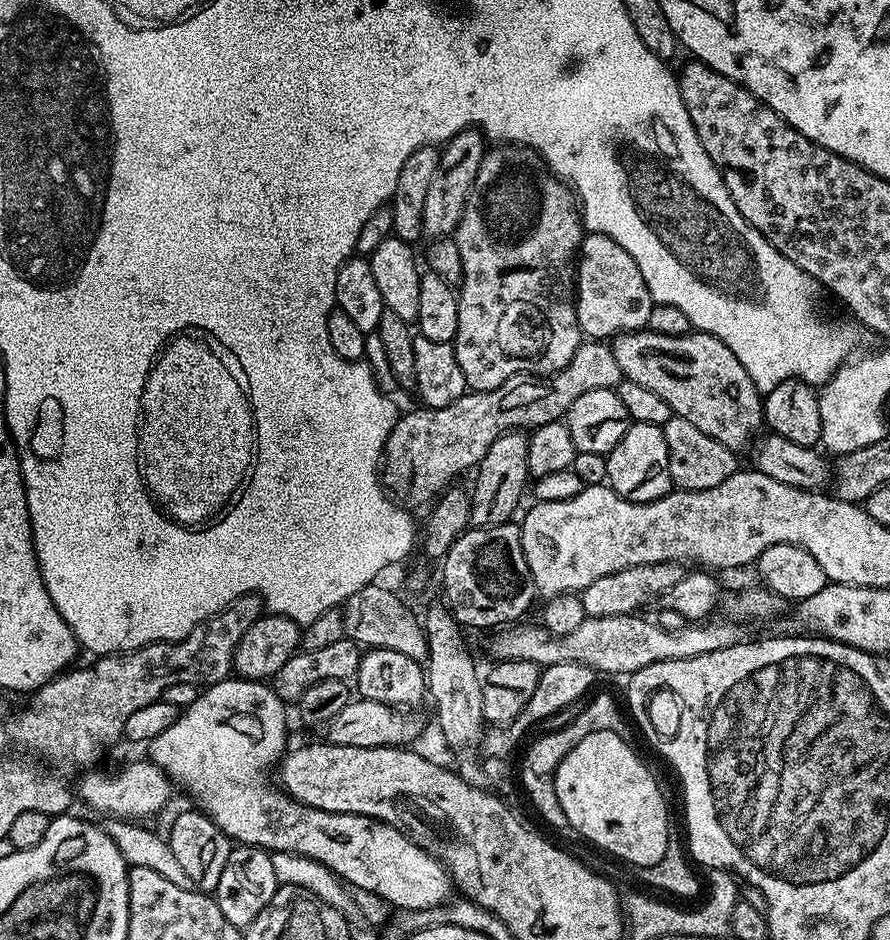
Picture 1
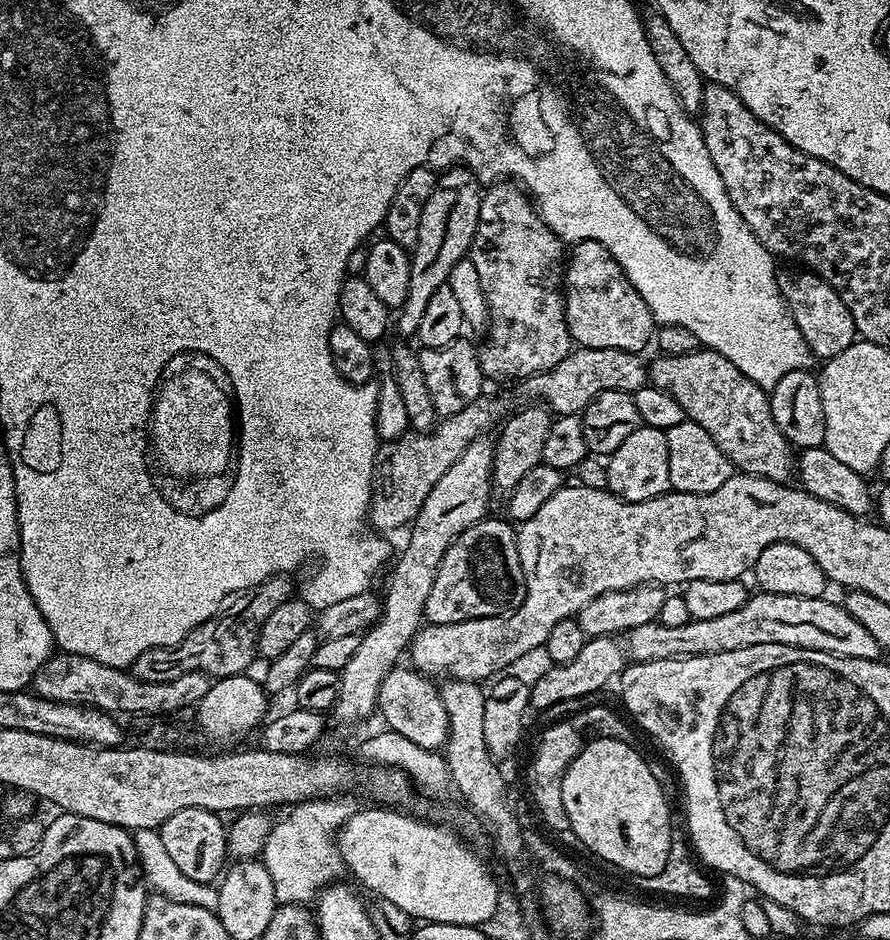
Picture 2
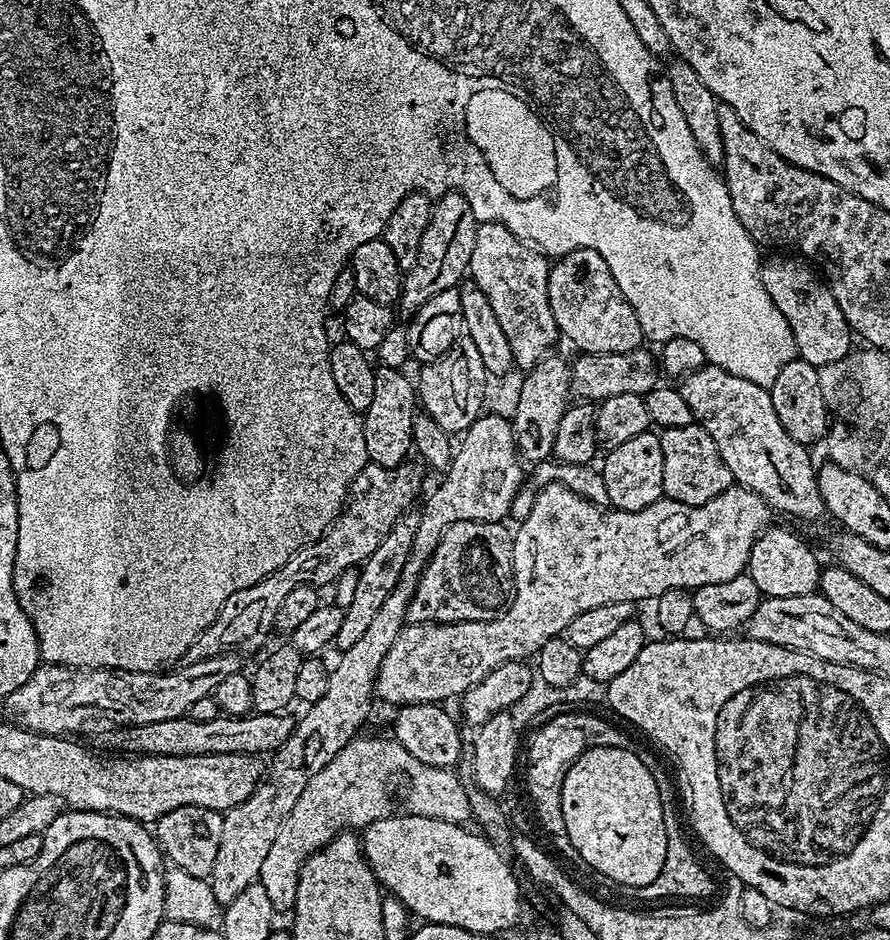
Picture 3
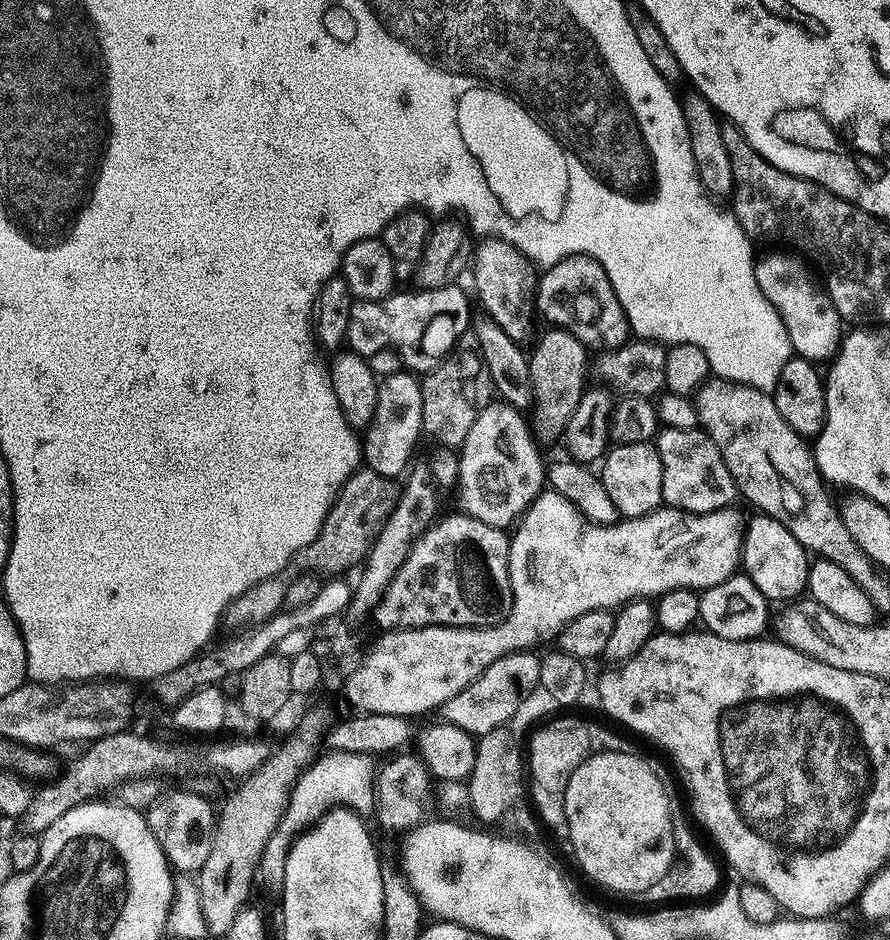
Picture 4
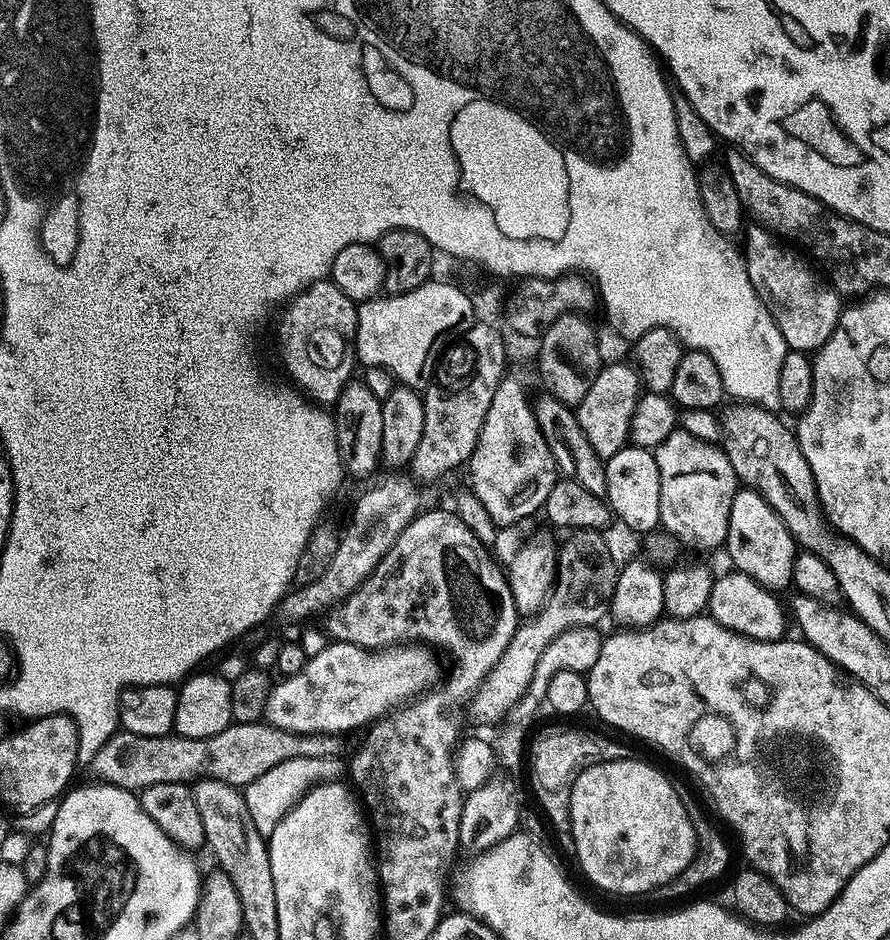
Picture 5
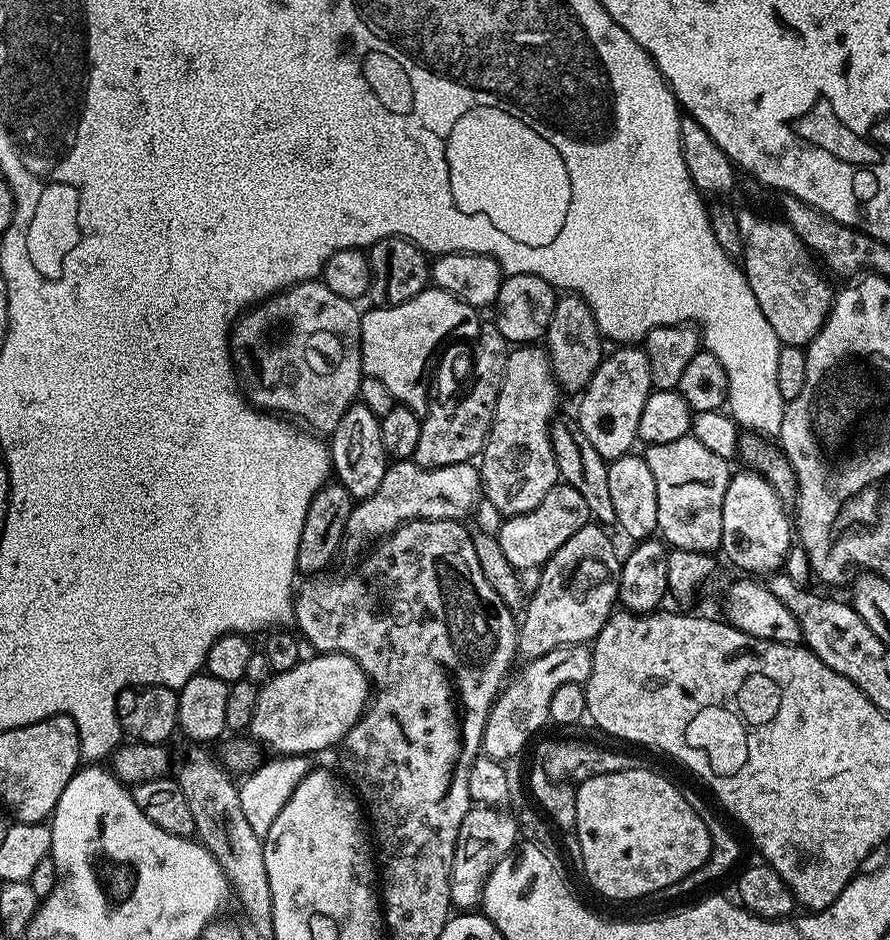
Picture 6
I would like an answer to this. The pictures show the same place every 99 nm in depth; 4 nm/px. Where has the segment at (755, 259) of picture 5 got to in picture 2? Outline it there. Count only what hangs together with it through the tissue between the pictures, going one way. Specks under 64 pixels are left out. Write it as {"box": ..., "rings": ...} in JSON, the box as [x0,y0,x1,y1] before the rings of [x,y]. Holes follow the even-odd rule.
{"box":[776,266,858,362],"rings":[[[800,266],[788,267],[792,268],[786,269],[785,272],[783,269],[776,277],[780,296],[788,308],[788,313],[794,318],[806,346],[812,351],[813,357],[824,362],[828,361],[858,340],[854,318],[850,318],[846,302],[842,302],[840,295],[822,277]]]}

